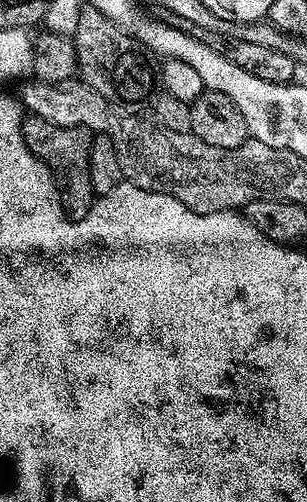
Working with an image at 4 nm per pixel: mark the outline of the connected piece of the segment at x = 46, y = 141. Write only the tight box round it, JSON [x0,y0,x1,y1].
[20,114,98,219]

